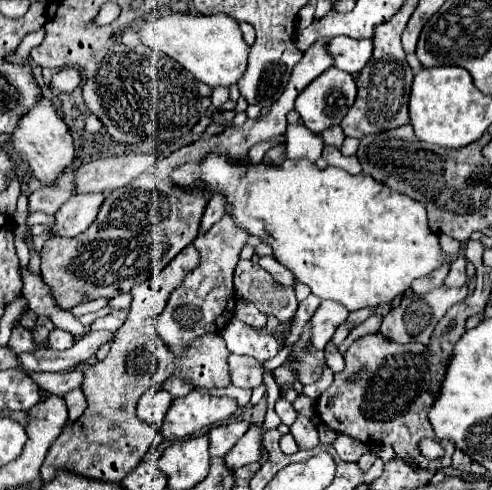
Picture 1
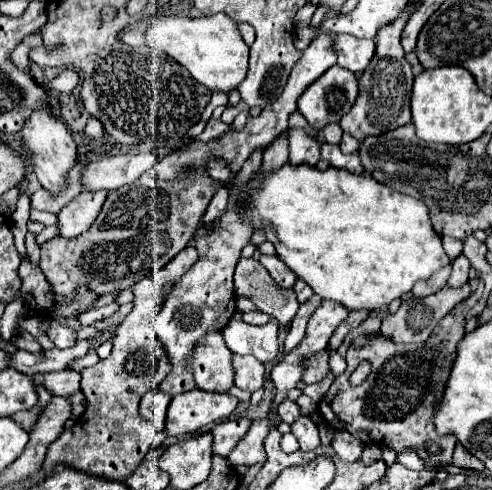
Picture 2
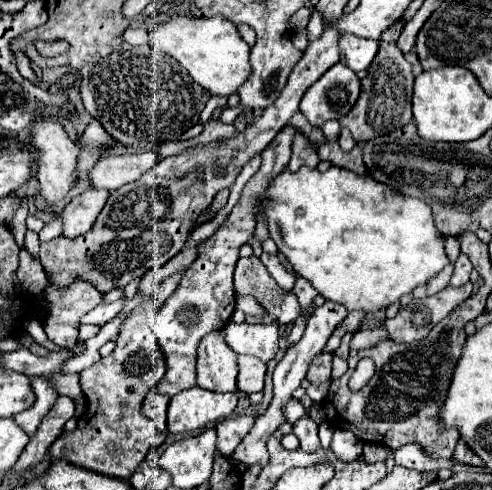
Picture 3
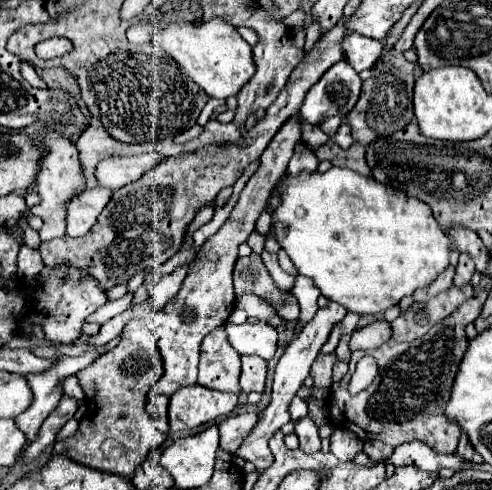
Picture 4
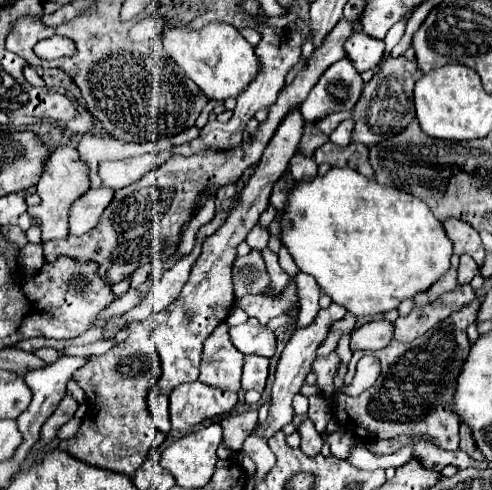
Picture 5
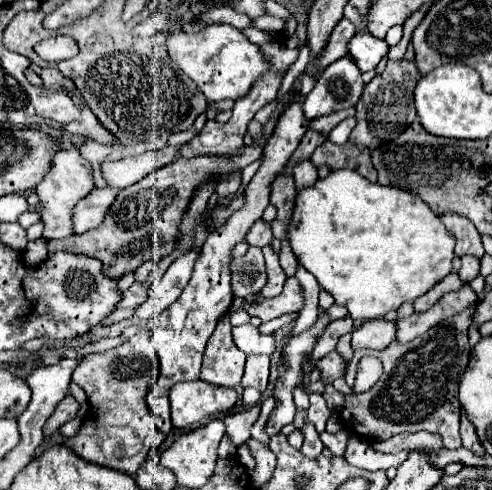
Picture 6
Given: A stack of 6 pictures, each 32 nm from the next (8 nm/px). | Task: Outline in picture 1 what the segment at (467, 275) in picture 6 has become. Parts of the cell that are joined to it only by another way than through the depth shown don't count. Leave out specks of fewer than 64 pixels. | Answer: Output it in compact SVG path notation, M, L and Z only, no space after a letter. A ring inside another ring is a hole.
M458 256L452 264L450 264L450 272L444 280L444 286L448 288L460 288L466 284L466 258Z

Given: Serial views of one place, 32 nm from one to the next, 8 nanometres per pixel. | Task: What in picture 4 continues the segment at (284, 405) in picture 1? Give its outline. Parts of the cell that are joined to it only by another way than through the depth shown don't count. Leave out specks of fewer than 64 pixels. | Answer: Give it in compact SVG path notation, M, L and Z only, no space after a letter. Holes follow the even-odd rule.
M296 396L296 398L292 400L292 404L288 406L288 412L292 414L292 422L304 418L304 416L308 414L308 404L306 404L306 400L302 400L302 398Z

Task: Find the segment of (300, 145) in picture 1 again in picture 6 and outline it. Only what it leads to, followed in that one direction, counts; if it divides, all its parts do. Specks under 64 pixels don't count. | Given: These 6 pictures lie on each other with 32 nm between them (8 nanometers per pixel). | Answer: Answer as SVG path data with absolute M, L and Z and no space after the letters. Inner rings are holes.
M300 160L296 166L294 166L294 180L296 180L296 188L302 188L302 186L310 186L316 178L318 178L318 172L316 172L316 166L310 162L310 160Z

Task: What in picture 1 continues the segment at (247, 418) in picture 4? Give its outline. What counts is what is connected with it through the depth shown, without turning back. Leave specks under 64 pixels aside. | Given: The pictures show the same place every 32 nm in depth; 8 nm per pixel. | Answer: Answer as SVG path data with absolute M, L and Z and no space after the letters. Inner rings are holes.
M234 420L222 426L214 426L208 430L208 452L210 456L226 456L230 448L240 440L248 430L248 422Z

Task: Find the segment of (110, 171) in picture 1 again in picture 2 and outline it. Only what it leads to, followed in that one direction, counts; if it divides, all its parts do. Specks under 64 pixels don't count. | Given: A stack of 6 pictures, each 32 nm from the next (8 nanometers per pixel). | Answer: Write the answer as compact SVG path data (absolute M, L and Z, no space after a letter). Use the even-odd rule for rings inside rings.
M124 154L106 156L90 162L82 170L82 188L86 192L96 190L116 190L124 184L132 184L142 172L156 164L154 154Z

